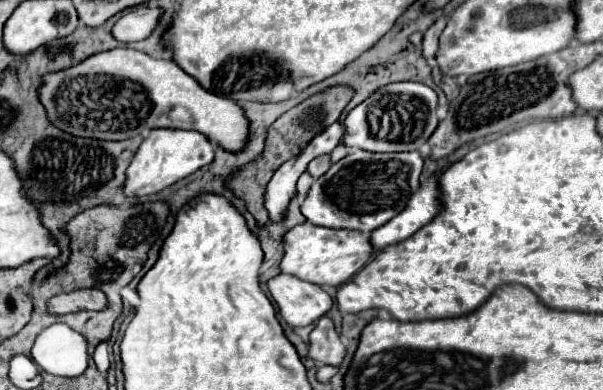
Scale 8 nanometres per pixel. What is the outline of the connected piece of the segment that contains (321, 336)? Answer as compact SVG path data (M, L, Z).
M321 317L313 327L309 335L309 357L325 365L339 365L343 361L345 347L339 341L339 335L333 329L333 321L329 317Z

